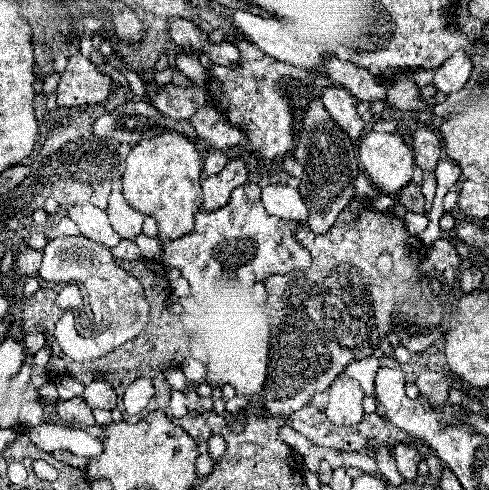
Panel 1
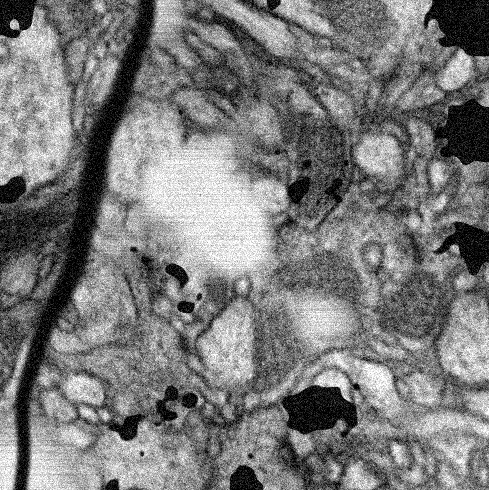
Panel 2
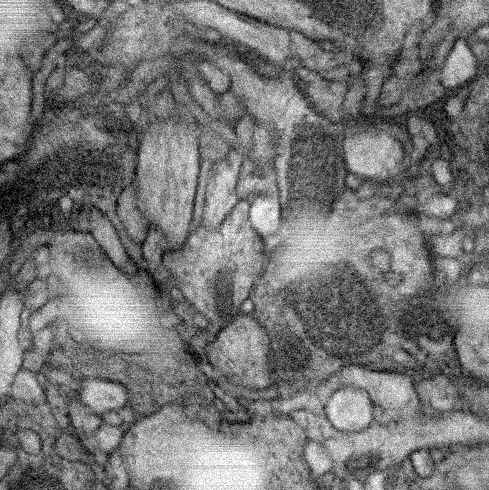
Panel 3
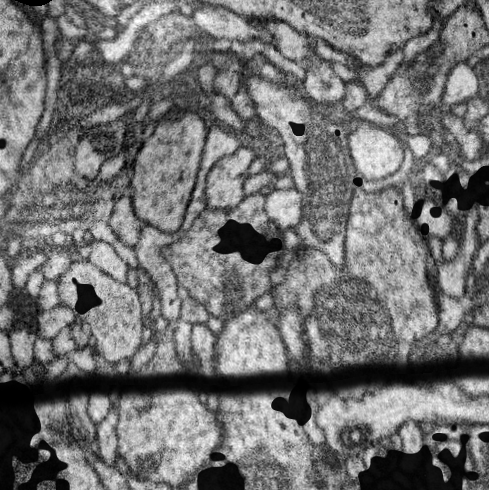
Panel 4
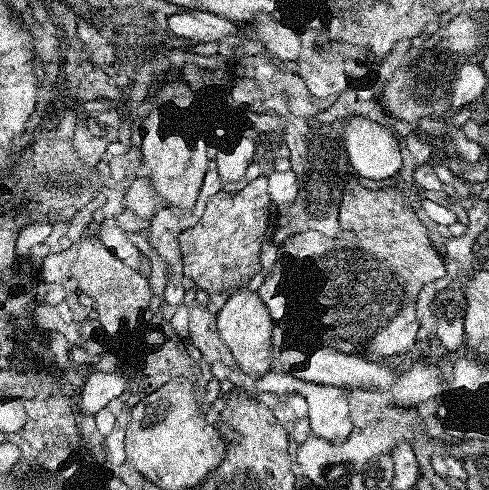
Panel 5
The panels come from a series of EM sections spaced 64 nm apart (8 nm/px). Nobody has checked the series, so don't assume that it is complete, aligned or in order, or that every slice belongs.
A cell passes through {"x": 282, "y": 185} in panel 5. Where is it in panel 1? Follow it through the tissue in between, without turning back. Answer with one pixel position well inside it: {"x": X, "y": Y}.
{"x": 283, "y": 201}

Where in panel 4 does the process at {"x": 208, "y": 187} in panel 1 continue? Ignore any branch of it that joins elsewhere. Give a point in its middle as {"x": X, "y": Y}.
{"x": 225, "y": 180}

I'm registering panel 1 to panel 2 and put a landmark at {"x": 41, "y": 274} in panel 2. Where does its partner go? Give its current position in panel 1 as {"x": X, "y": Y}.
{"x": 4, "y": 267}

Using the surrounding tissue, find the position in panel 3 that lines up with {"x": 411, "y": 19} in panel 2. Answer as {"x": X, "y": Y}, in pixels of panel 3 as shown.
{"x": 409, "y": 16}

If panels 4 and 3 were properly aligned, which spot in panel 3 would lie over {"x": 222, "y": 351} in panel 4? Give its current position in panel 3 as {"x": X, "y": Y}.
{"x": 221, "y": 345}

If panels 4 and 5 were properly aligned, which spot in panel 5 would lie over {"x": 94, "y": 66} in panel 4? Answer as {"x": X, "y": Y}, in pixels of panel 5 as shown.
{"x": 75, "y": 65}

